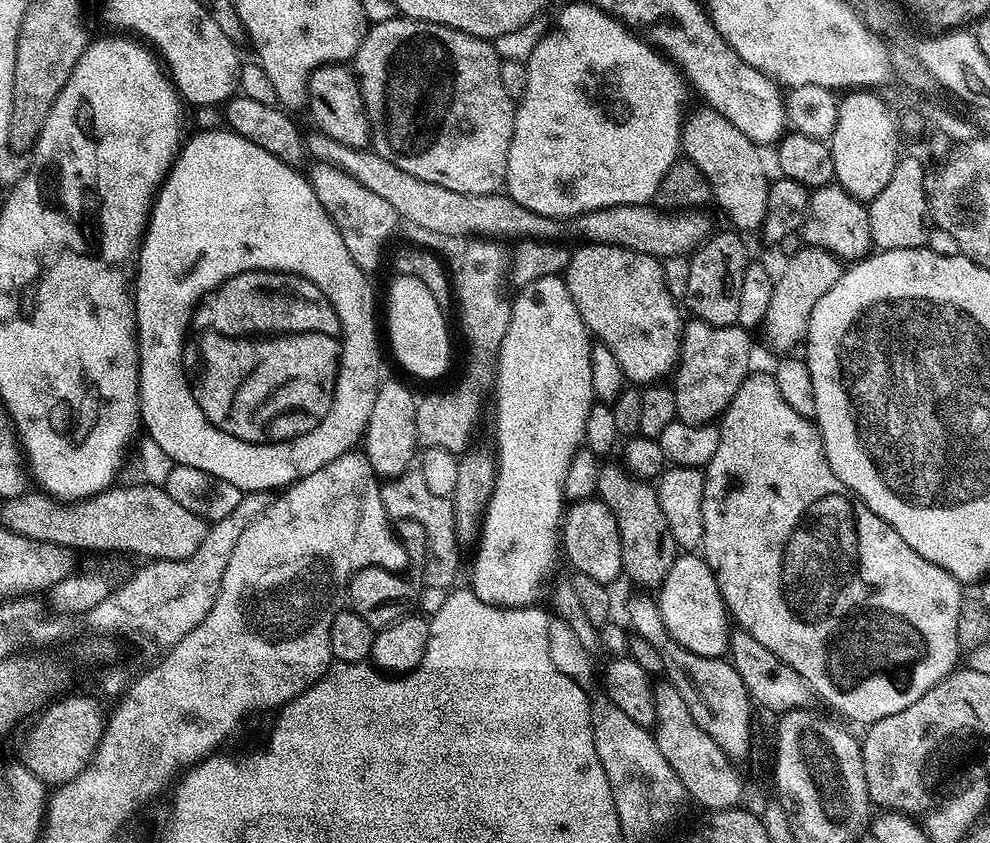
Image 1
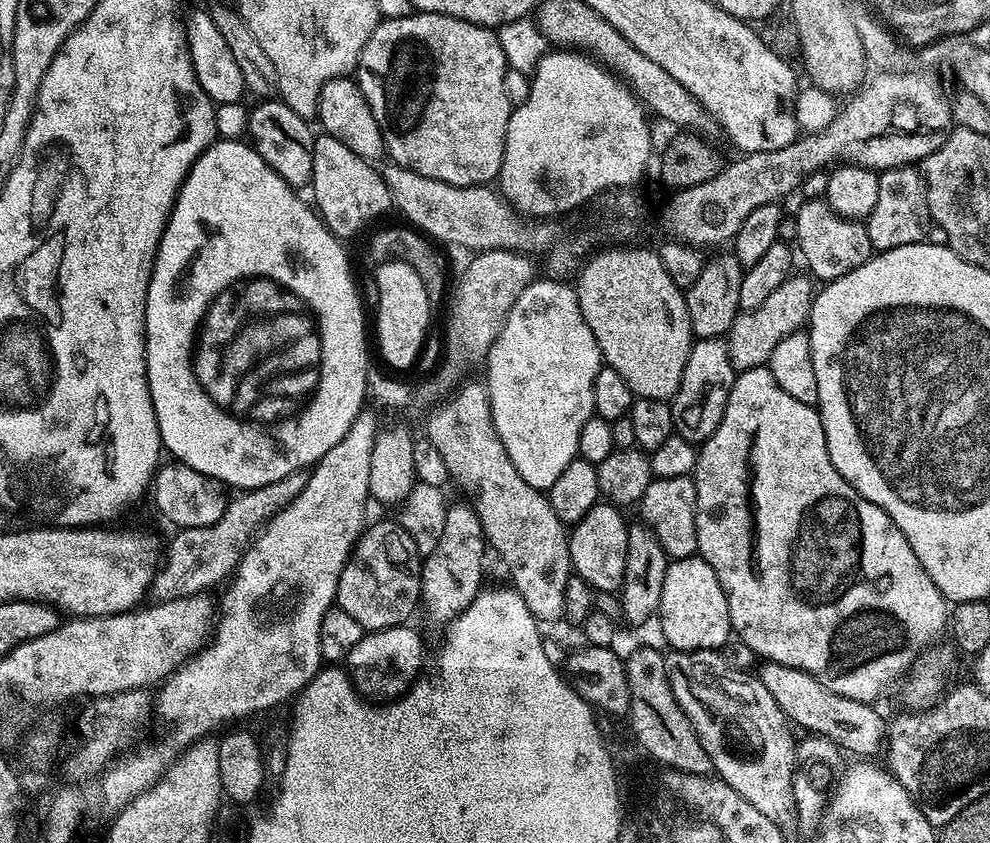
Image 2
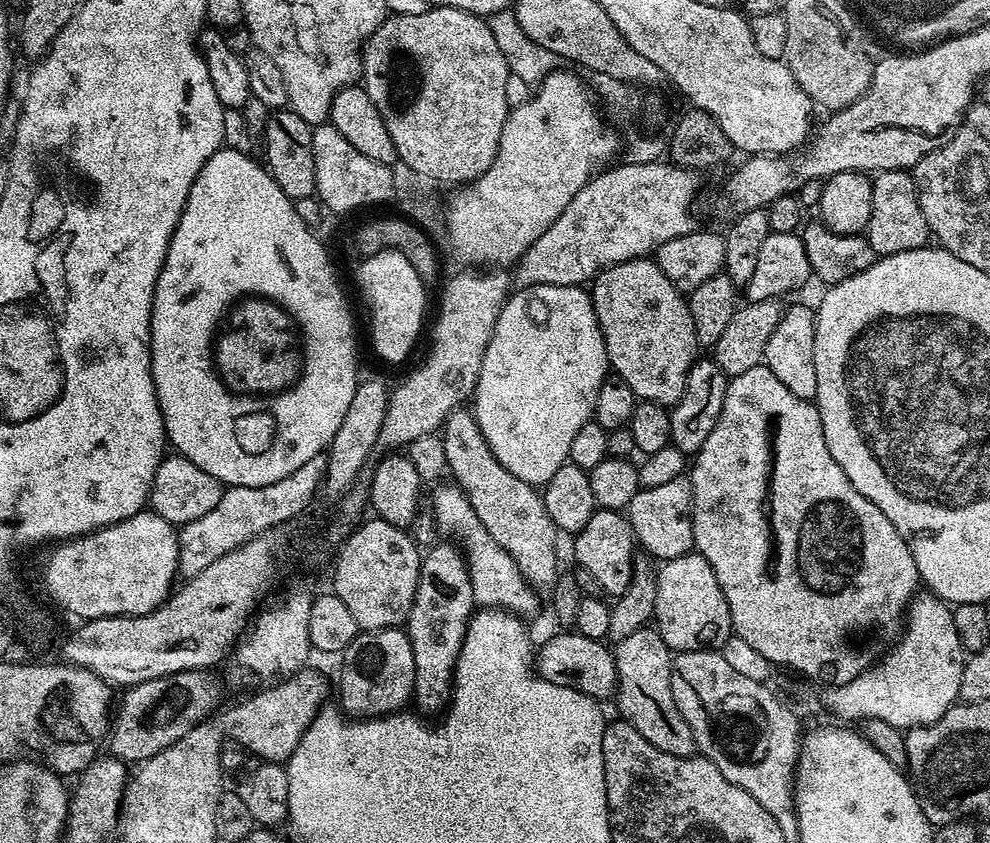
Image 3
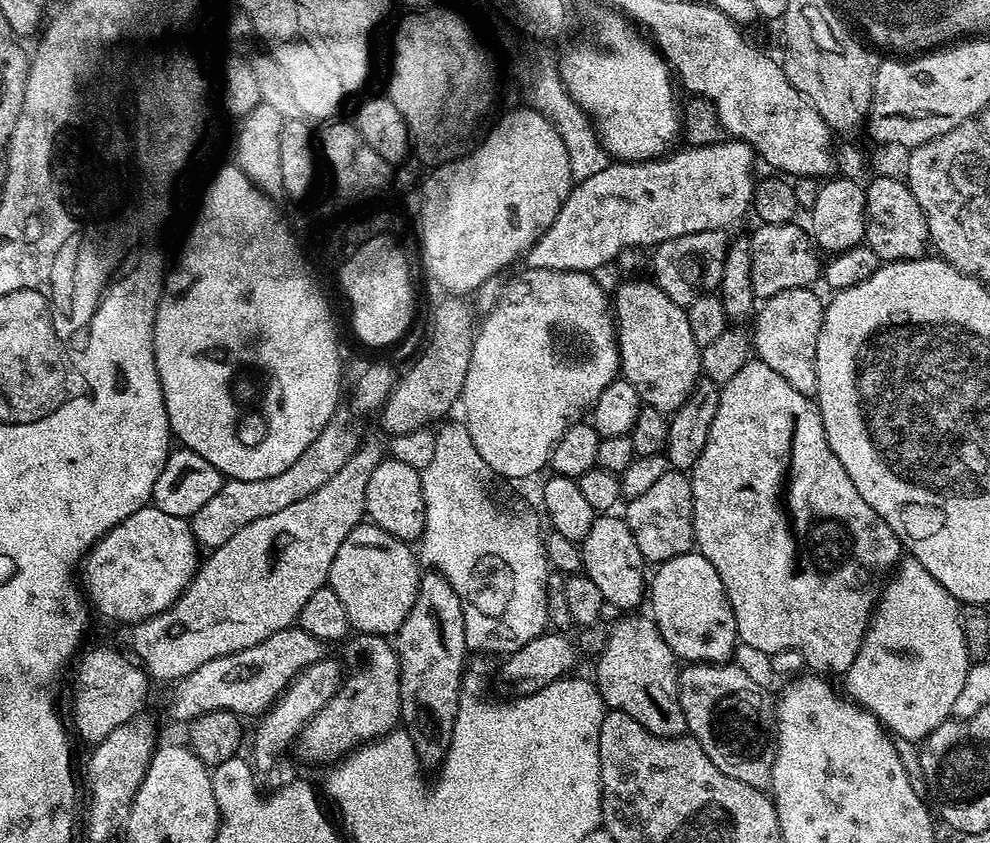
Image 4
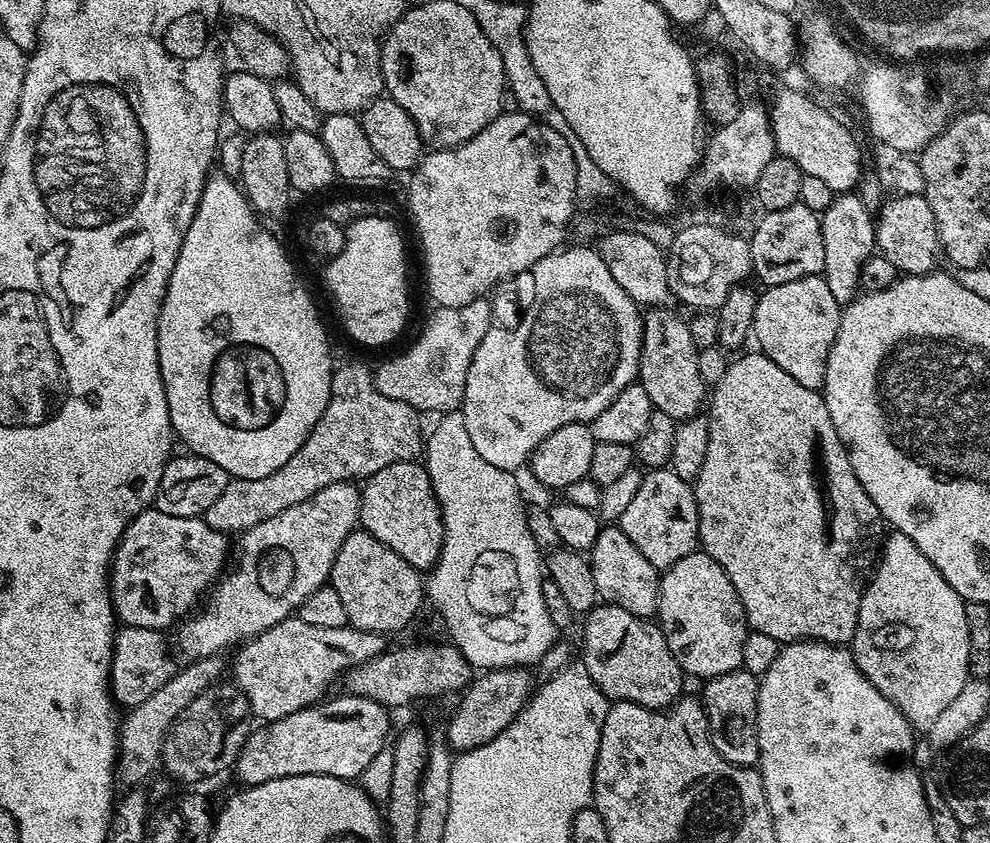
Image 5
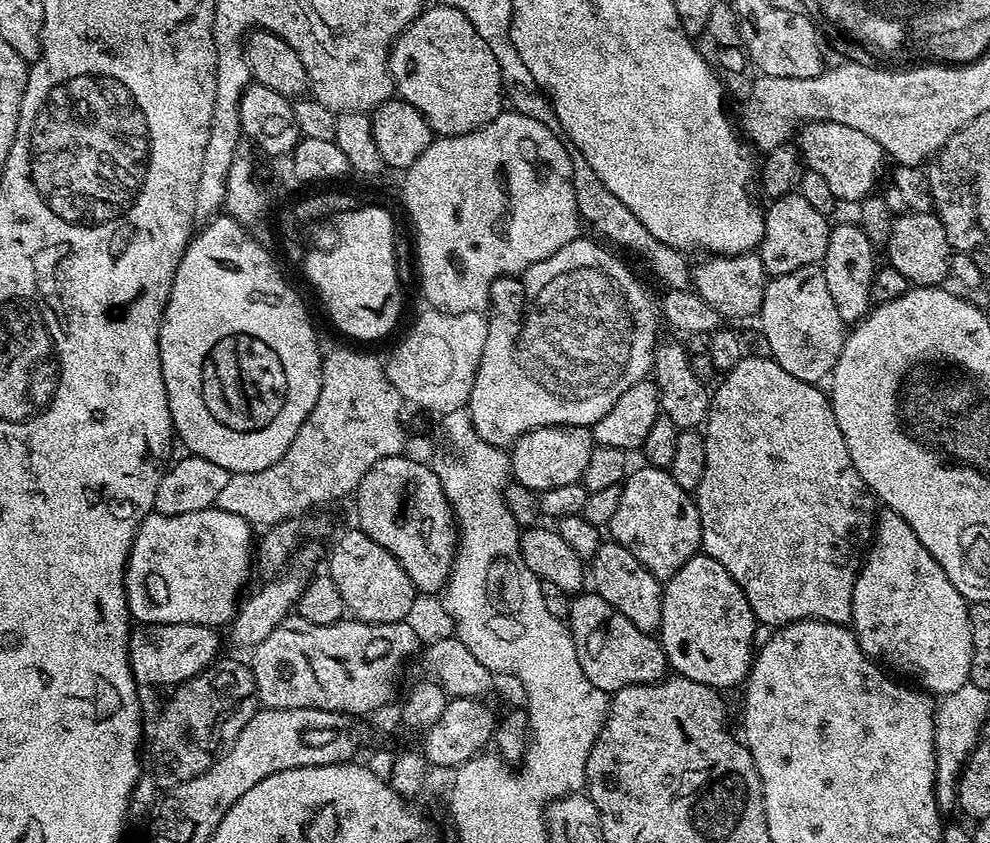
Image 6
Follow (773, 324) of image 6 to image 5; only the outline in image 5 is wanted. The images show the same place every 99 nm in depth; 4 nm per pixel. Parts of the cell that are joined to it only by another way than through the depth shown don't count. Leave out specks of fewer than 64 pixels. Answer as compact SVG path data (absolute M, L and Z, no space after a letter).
M823 275L794 278L794 282L773 284L763 291L756 298L751 331L754 340L760 343L759 351L782 366L794 382L823 389L826 362L838 334L842 305L834 298L830 286L826 286Z

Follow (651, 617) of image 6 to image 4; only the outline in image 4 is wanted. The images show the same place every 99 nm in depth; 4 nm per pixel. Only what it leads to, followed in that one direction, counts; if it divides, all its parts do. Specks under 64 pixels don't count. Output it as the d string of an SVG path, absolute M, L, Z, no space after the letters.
M600 514L590 526L590 534L579 541L580 563L583 575L588 576L602 592L605 605L624 610L636 610L646 600L646 561L642 550L638 550L638 542L634 542L634 534L627 520L620 514Z

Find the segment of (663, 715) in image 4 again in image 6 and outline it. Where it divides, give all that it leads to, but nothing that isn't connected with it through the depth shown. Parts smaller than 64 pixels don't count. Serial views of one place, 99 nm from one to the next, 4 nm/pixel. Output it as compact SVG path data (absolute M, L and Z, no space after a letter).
M594 590L573 595L571 602L566 627L572 633L578 662L586 678L590 678L598 690L611 694L626 686L655 684L657 680L665 679L670 665L664 657L664 647L655 635L638 630L626 614L618 614L618 610Z

